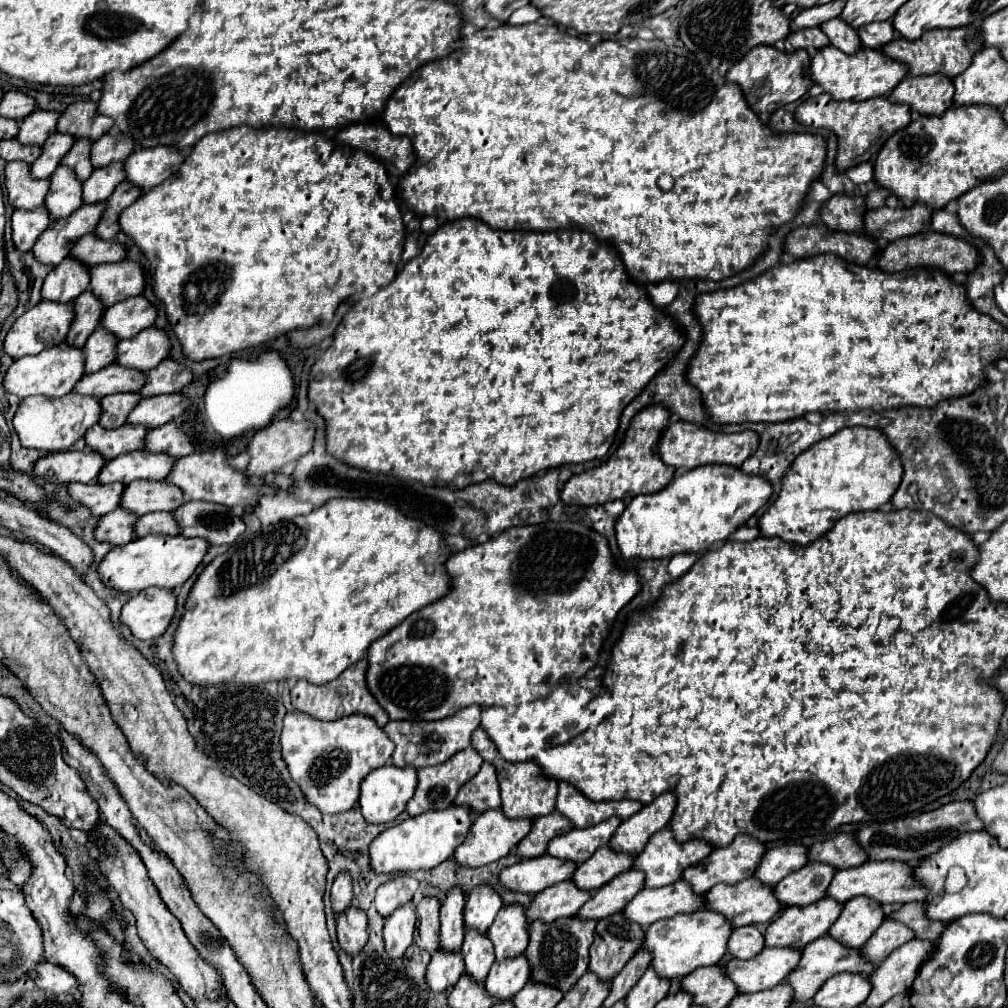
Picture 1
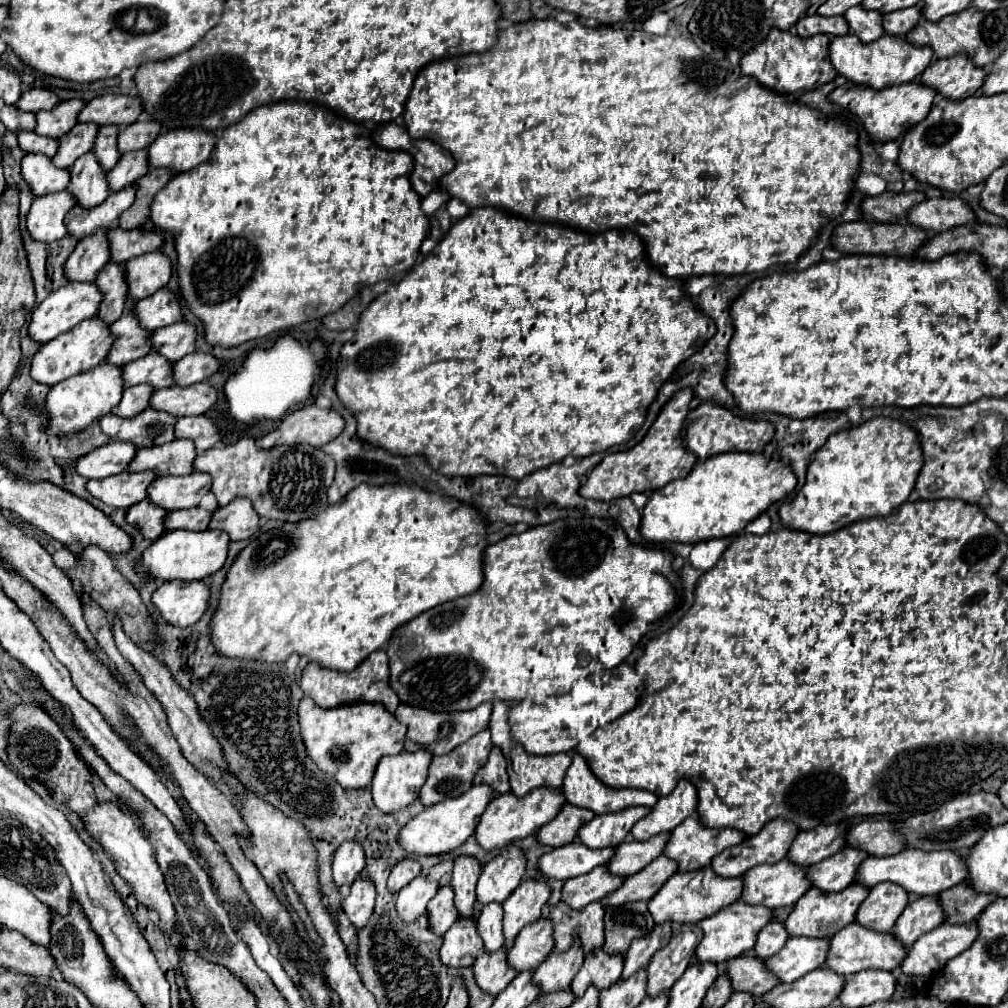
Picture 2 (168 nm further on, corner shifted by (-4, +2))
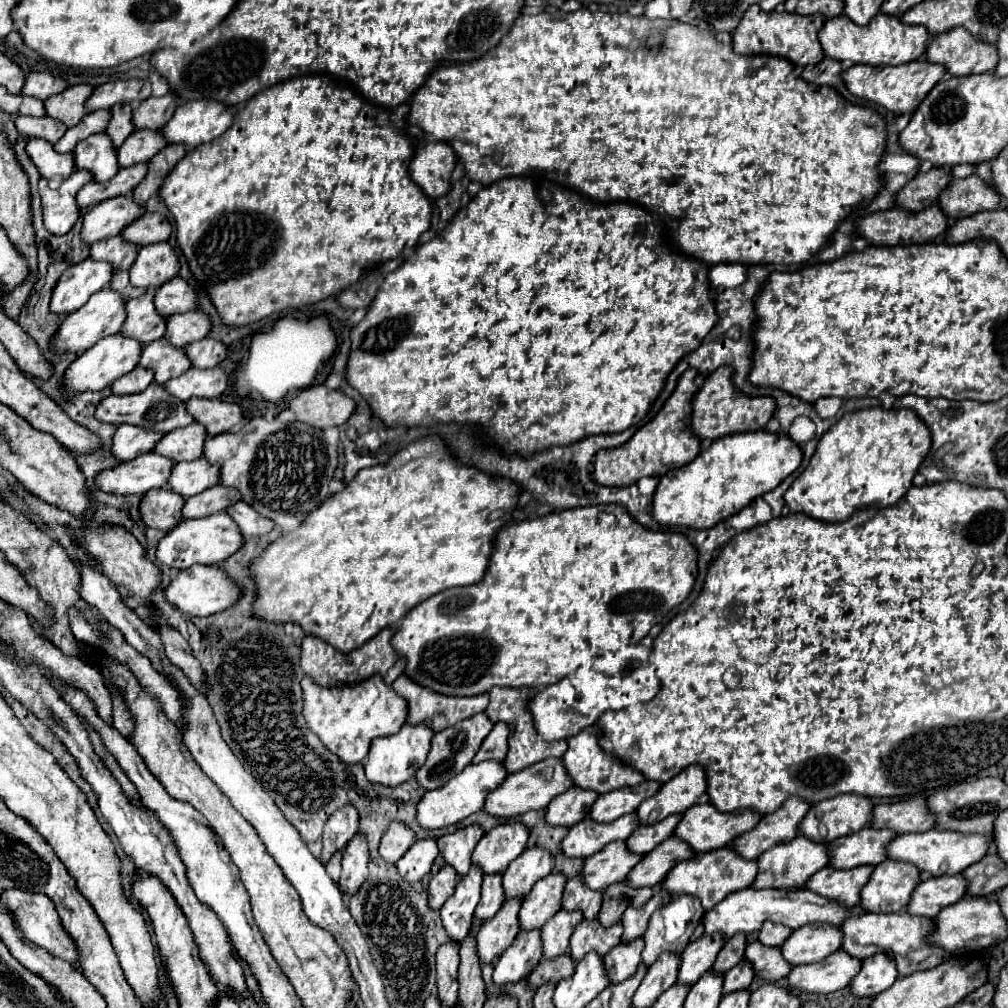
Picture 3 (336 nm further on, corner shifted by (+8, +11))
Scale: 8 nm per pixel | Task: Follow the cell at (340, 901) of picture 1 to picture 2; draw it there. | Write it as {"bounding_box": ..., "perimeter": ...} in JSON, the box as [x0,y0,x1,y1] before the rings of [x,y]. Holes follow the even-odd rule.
{"bounding_box":[333,839,365,887],"perimeter":[[[353,839],[343,841],[333,853],[333,881],[339,887],[351,885],[351,881],[355,881],[363,869],[365,869],[365,851],[361,843]]]}

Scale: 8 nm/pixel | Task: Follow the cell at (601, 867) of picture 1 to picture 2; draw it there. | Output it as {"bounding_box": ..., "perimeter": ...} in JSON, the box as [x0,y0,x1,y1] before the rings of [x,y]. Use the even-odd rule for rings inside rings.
{"bounding_box":[607,833,669,877],"perimeter":[[[659,833],[651,837],[649,841],[631,841],[623,843],[615,849],[613,859],[607,863],[611,873],[629,877],[647,867],[655,857],[659,857],[665,849],[665,843],[669,841],[669,833]]]}

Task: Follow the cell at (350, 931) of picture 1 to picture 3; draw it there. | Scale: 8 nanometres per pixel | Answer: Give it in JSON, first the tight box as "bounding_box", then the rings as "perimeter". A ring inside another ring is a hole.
{"bounding_box":[339,834,369,896],"perimeter":[[[357,834],[355,838],[349,840],[341,860],[343,870],[339,876],[339,888],[343,890],[345,896],[355,896],[361,884],[367,880],[367,862],[369,862],[367,842],[363,836]]]}

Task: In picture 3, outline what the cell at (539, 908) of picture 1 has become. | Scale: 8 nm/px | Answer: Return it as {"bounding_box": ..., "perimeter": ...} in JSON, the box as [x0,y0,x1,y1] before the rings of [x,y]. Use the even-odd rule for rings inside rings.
{"bounding_box":[579,840,641,890],"perimeter":[[[617,840],[607,844],[601,852],[585,858],[583,870],[579,876],[583,884],[593,890],[605,890],[609,884],[625,880],[627,872],[639,862],[641,856],[625,852],[625,842]]]}

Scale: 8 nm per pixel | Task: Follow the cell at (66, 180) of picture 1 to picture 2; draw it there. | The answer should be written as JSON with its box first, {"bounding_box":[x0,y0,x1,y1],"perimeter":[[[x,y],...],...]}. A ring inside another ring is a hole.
{"bounding_box":[67,151,111,207],"perimeter":[[[89,151],[75,161],[67,189],[77,197],[77,205],[81,207],[95,207],[109,197],[111,189],[107,183],[107,171],[99,165],[95,153]]]}

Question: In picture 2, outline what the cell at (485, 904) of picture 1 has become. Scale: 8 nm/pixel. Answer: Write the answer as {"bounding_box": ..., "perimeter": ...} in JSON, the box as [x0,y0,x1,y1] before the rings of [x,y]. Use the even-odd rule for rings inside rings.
{"bounding_box":[477,845,525,905],"perimeter":[[[509,845],[491,859],[477,881],[477,901],[487,905],[491,901],[503,903],[525,877],[525,851],[517,845]]]}

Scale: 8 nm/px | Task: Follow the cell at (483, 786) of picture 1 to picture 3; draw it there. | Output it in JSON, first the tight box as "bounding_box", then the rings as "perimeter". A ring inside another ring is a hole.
{"bounding_box":[473,722,509,762],"perimeter":[[[503,722],[495,724],[493,730],[489,732],[489,736],[483,740],[473,762],[483,762],[483,760],[503,762],[505,756],[507,756],[507,736],[509,736],[507,724],[503,724]]]}

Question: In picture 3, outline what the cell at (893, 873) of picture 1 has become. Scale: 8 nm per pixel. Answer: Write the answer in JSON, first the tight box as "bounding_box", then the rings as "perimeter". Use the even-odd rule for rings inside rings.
{"bounding_box":[887,828,991,876],"perimeter":[[[931,828],[929,832],[923,834],[901,834],[897,838],[893,838],[887,844],[887,858],[897,860],[897,862],[909,862],[917,868],[921,868],[921,872],[927,872],[931,876],[953,876],[957,874],[957,870],[963,870],[967,866],[971,866],[973,862],[981,860],[987,852],[987,846],[991,842],[991,834],[979,836],[965,836],[959,832],[945,832],[939,828]]]}

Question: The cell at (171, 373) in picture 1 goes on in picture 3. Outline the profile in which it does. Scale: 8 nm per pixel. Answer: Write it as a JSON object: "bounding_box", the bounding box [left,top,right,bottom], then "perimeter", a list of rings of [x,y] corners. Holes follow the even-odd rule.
{"bounding_box":[183,338,227,368],"perimeter":[[[213,338],[191,342],[183,350],[195,368],[215,368],[227,356],[227,346]]]}

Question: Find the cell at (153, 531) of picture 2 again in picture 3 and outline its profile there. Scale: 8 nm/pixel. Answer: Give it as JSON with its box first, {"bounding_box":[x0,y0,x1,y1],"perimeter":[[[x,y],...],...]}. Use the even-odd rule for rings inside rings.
{"bounding_box":[139,488,183,532],"perimeter":[[[153,488],[145,492],[139,504],[139,514],[143,518],[143,524],[149,528],[157,528],[167,532],[169,528],[175,528],[175,524],[181,520],[181,506],[183,498],[167,488]]]}

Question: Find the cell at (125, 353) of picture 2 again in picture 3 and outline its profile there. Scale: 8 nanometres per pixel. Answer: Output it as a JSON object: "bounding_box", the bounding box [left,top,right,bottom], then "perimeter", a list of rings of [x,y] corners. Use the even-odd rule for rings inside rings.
{"bounding_box":[121,292,165,344],"perimeter":[[[151,292],[143,294],[141,298],[129,300],[125,304],[125,310],[127,310],[127,320],[121,328],[121,336],[133,338],[141,344],[149,344],[165,334],[165,318],[157,314]]]}

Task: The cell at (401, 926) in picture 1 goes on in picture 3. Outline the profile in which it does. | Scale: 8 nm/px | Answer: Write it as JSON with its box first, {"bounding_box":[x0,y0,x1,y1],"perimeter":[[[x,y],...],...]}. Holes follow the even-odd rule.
{"bounding_box":[397,838,439,884],"perimeter":[[[433,838],[427,840],[417,840],[407,854],[397,862],[397,870],[401,880],[405,880],[407,884],[415,884],[415,882],[423,882],[433,866],[433,860],[437,858],[439,850]]]}

